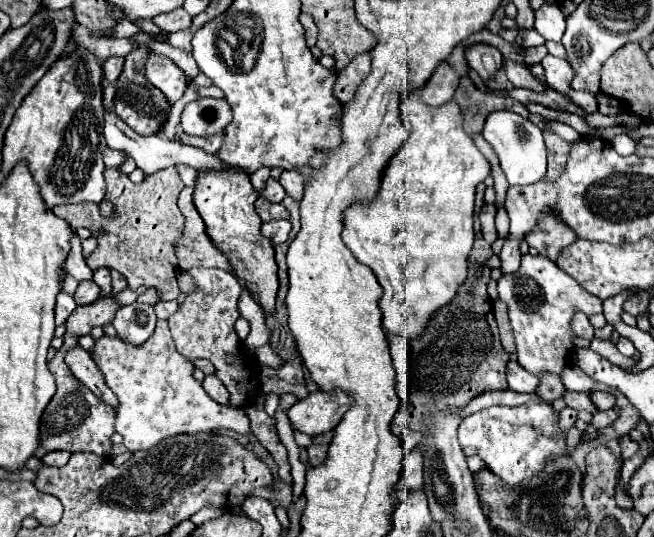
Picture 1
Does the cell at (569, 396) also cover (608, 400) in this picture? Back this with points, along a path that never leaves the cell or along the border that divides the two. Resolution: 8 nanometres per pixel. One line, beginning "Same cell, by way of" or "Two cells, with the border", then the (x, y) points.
Two cells, with the border (590, 394), (590, 399), (592, 400), (593, 406), (596, 406), (597, 411)

